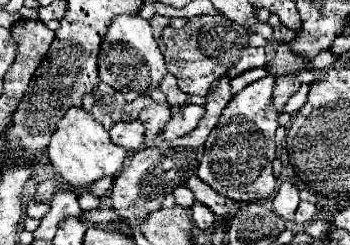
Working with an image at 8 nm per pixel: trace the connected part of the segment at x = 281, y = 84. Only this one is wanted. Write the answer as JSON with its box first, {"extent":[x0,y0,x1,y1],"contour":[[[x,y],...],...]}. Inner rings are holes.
{"extent":[274,74,302,112],"contour":[[[294,74],[280,76],[280,78],[276,80],[276,88],[274,88],[274,106],[276,106],[278,112],[284,108],[284,104],[288,102],[288,98],[290,98],[292,94],[298,92],[300,86],[302,86],[302,84],[300,84],[298,78],[294,78]]]}

